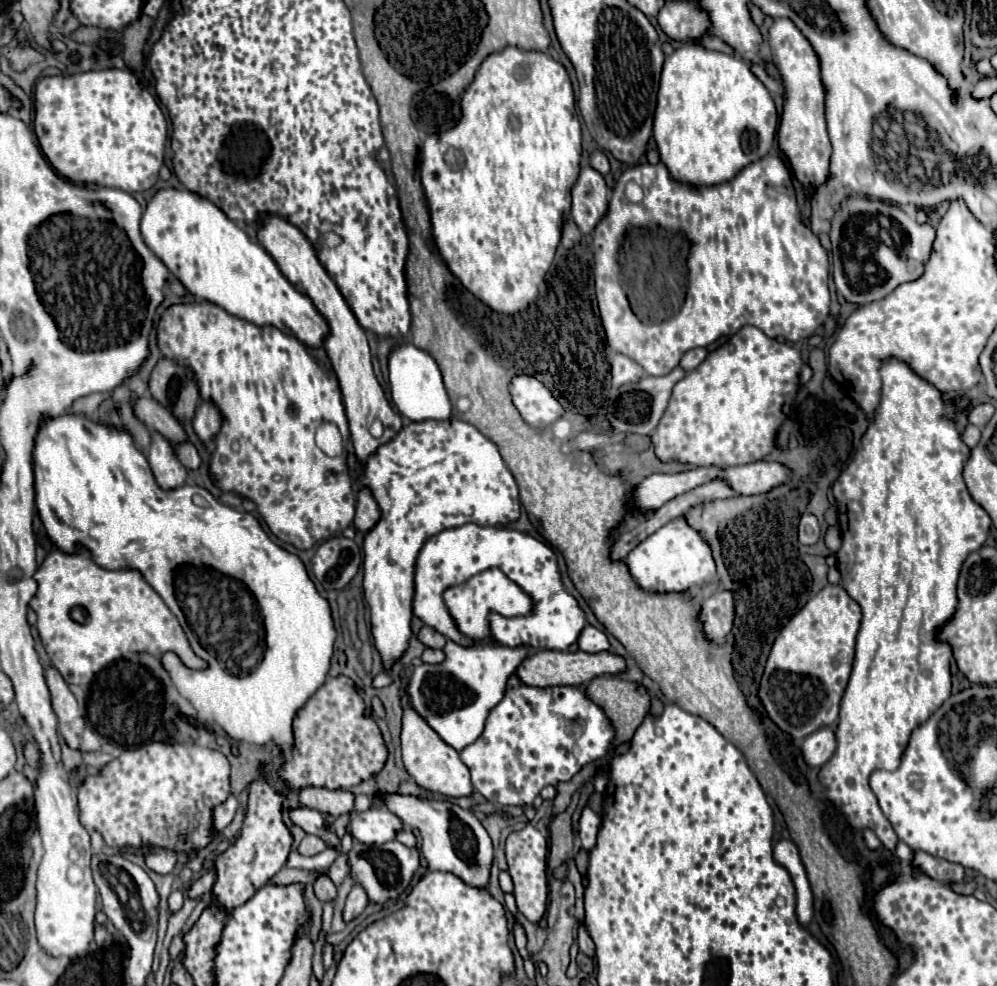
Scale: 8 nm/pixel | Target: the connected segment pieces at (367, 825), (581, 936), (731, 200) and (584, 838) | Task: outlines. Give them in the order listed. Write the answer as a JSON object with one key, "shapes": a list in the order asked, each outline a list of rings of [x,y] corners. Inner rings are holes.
{"shapes":[[[[374,807],[364,813],[352,811],[350,817],[352,817],[350,829],[352,829],[354,839],[360,843],[366,843],[366,845],[392,841],[396,837],[396,833],[400,833],[400,829],[404,829],[402,821],[384,807]]],[[[580,925],[580,929],[578,929],[578,947],[580,947],[580,951],[584,951],[588,957],[594,957],[594,943],[592,943],[592,939],[588,937],[588,931],[586,931],[584,925]]],[[[764,157],[764,159],[744,167],[732,181],[726,181],[720,185],[700,185],[700,187],[682,185],[682,183],[672,181],[664,163],[634,165],[620,175],[620,179],[614,185],[612,199],[608,203],[608,213],[600,219],[600,225],[596,225],[596,229],[594,229],[596,299],[598,299],[600,319],[602,319],[602,325],[606,331],[608,345],[614,351],[632,357],[636,363],[642,365],[642,369],[648,375],[660,377],[660,375],[668,375],[674,367],[678,367],[678,361],[686,351],[690,351],[694,347],[708,347],[710,343],[714,343],[722,335],[728,335],[728,337],[734,335],[744,325],[754,325],[772,339],[782,337],[786,341],[798,341],[798,339],[812,335],[824,323],[824,319],[828,317],[828,309],[830,309],[828,253],[820,245],[818,237],[802,223],[800,211],[796,205],[796,197],[794,197],[794,193],[788,193],[790,191],[790,177],[780,179],[774,171],[770,171],[770,163],[776,163],[776,161],[780,161],[780,159],[778,157]],[[628,181],[636,181],[642,187],[644,199],[640,203],[630,203],[626,199],[624,187]]],[[[586,805],[578,821],[578,837],[584,850],[590,851],[596,844],[598,829],[600,829],[600,817]]]]}

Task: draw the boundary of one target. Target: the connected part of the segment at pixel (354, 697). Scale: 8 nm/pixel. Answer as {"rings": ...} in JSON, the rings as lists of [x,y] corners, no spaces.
{"rings":[[[338,675],[338,677],[330,677],[298,711],[294,719],[294,749],[286,759],[284,767],[276,771],[276,781],[280,785],[286,783],[290,791],[298,791],[306,785],[326,787],[326,789],[350,789],[380,773],[386,759],[388,759],[388,749],[384,745],[382,733],[376,721],[366,715],[364,699],[356,693],[354,681],[346,675]]]}

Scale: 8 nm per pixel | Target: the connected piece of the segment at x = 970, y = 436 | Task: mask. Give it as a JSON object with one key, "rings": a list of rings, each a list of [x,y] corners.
{"rings":[[[966,425],[964,433],[962,433],[962,441],[972,449],[978,445],[980,441],[980,429],[976,429],[976,425]]]}

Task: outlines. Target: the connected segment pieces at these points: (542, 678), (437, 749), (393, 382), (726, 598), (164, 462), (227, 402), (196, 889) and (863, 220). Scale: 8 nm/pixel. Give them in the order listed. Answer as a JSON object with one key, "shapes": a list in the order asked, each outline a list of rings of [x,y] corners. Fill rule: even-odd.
{"shapes":[[[[542,649],[534,651],[528,659],[522,661],[522,665],[516,669],[518,677],[526,685],[534,687],[552,687],[552,685],[584,685],[590,683],[594,677],[600,675],[618,675],[626,671],[626,659],[622,655],[616,655],[614,651],[604,651],[604,653],[584,653],[584,651],[552,651],[552,649]]],[[[406,673],[402,675],[402,687],[400,687],[400,703],[402,703],[402,759],[406,771],[412,775],[412,779],[434,793],[442,793],[448,797],[468,797],[472,793],[472,783],[470,783],[470,771],[468,767],[460,761],[460,755],[456,749],[452,749],[448,743],[442,741],[442,737],[420,717],[412,705],[408,705],[408,695],[406,695],[406,683],[408,677]]],[[[400,345],[390,353],[390,389],[392,401],[400,415],[408,417],[410,421],[424,421],[424,419],[450,419],[452,403],[442,383],[440,369],[436,361],[422,349],[414,345]]],[[[716,591],[712,597],[708,597],[698,611],[698,621],[702,623],[704,635],[708,641],[716,645],[724,645],[726,637],[734,625],[734,599],[732,591]]],[[[160,433],[152,435],[152,445],[148,449],[146,459],[150,463],[154,477],[156,477],[156,483],[162,489],[176,489],[176,487],[184,485],[188,471],[176,459],[170,441],[166,441]]],[[[192,301],[170,305],[164,311],[158,321],[158,347],[166,359],[192,369],[200,397],[204,401],[214,399],[224,417],[220,433],[214,437],[216,449],[208,469],[220,491],[252,499],[270,531],[280,541],[292,543],[298,549],[312,549],[316,543],[328,539],[332,533],[344,531],[352,523],[354,493],[346,455],[328,457],[314,443],[314,433],[322,423],[334,423],[344,441],[350,437],[340,387],[334,375],[324,373],[320,363],[296,337],[270,325],[258,327],[238,319],[214,303]]],[[[210,871],[210,873],[206,873],[204,877],[200,877],[198,881],[194,881],[192,887],[188,889],[188,897],[190,897],[190,899],[198,899],[200,895],[204,895],[204,893],[210,891],[212,883],[214,883],[214,871]]],[[[862,195],[844,201],[832,219],[832,275],[838,293],[848,303],[868,305],[884,299],[898,285],[916,281],[924,273],[934,243],[934,227],[916,223],[900,207]]]]}

